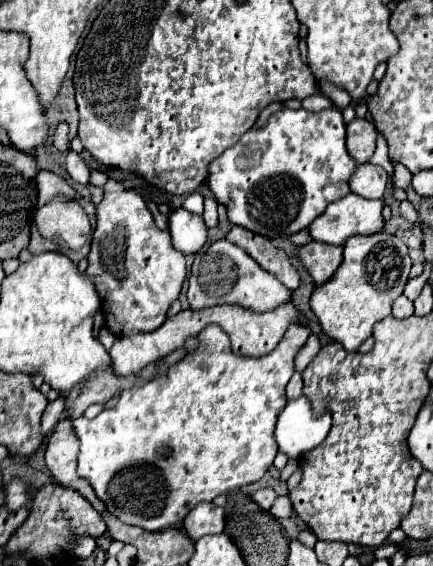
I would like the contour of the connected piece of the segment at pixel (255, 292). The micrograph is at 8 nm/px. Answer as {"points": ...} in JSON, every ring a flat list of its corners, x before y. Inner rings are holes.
{"points":[[217,240,205,252,199,252,195,256,189,274,187,300,191,310,203,310,221,304,237,304,255,312,267,312,279,304,289,302,291,292,269,272,265,272,245,250,227,240]]}

